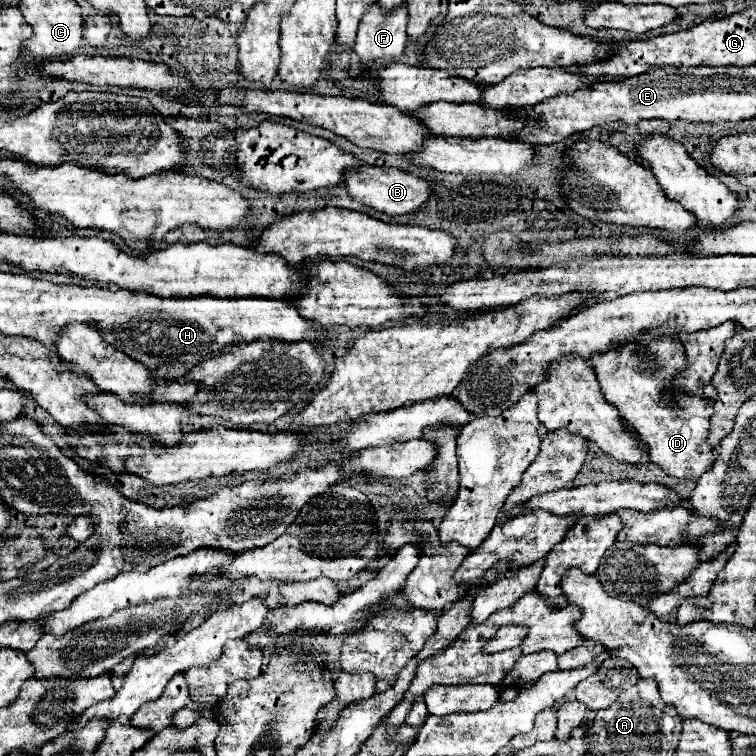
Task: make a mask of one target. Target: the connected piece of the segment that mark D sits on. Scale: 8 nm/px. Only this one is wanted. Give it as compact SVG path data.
M659 336L657 340L637 340L633 348L617 348L605 356L593 356L593 370L601 390L613 406L619 408L621 418L631 424L639 438L649 446L651 462L661 466L675 478L699 478L713 466L715 454L707 442L711 400L697 400L697 396L677 396L677 408L669 408L661 400L665 380L685 364L677 336Z

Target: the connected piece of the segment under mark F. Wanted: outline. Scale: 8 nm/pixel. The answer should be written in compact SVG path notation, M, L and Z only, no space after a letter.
M373 4L359 24L353 46L359 62L373 64L377 60L397 60L403 54L407 42L405 24L405 6L397 8L397 12L381 12L381 8Z

